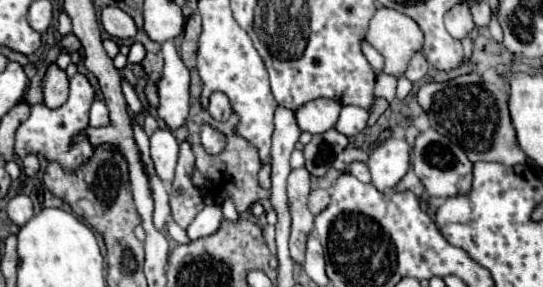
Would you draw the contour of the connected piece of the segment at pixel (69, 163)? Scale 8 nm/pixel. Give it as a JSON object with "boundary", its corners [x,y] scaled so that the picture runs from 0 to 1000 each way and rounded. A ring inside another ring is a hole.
{"boundary":[[[140,258],[129,279],[129,334],[125,355],[103,383],[85,376],[81,362],[66,362],[59,369],[55,411],[48,425],[37,432],[33,460],[29,460],[29,537],[37,551],[52,544],[52,537],[77,537],[85,544],[88,564],[107,564],[114,571],[122,592],[140,592],[144,578],[151,578],[166,544],[169,544],[169,509],[162,502],[158,474],[147,474],[147,453],[162,439],[162,383],[173,355],[173,314],[162,286],[158,265]]]}

